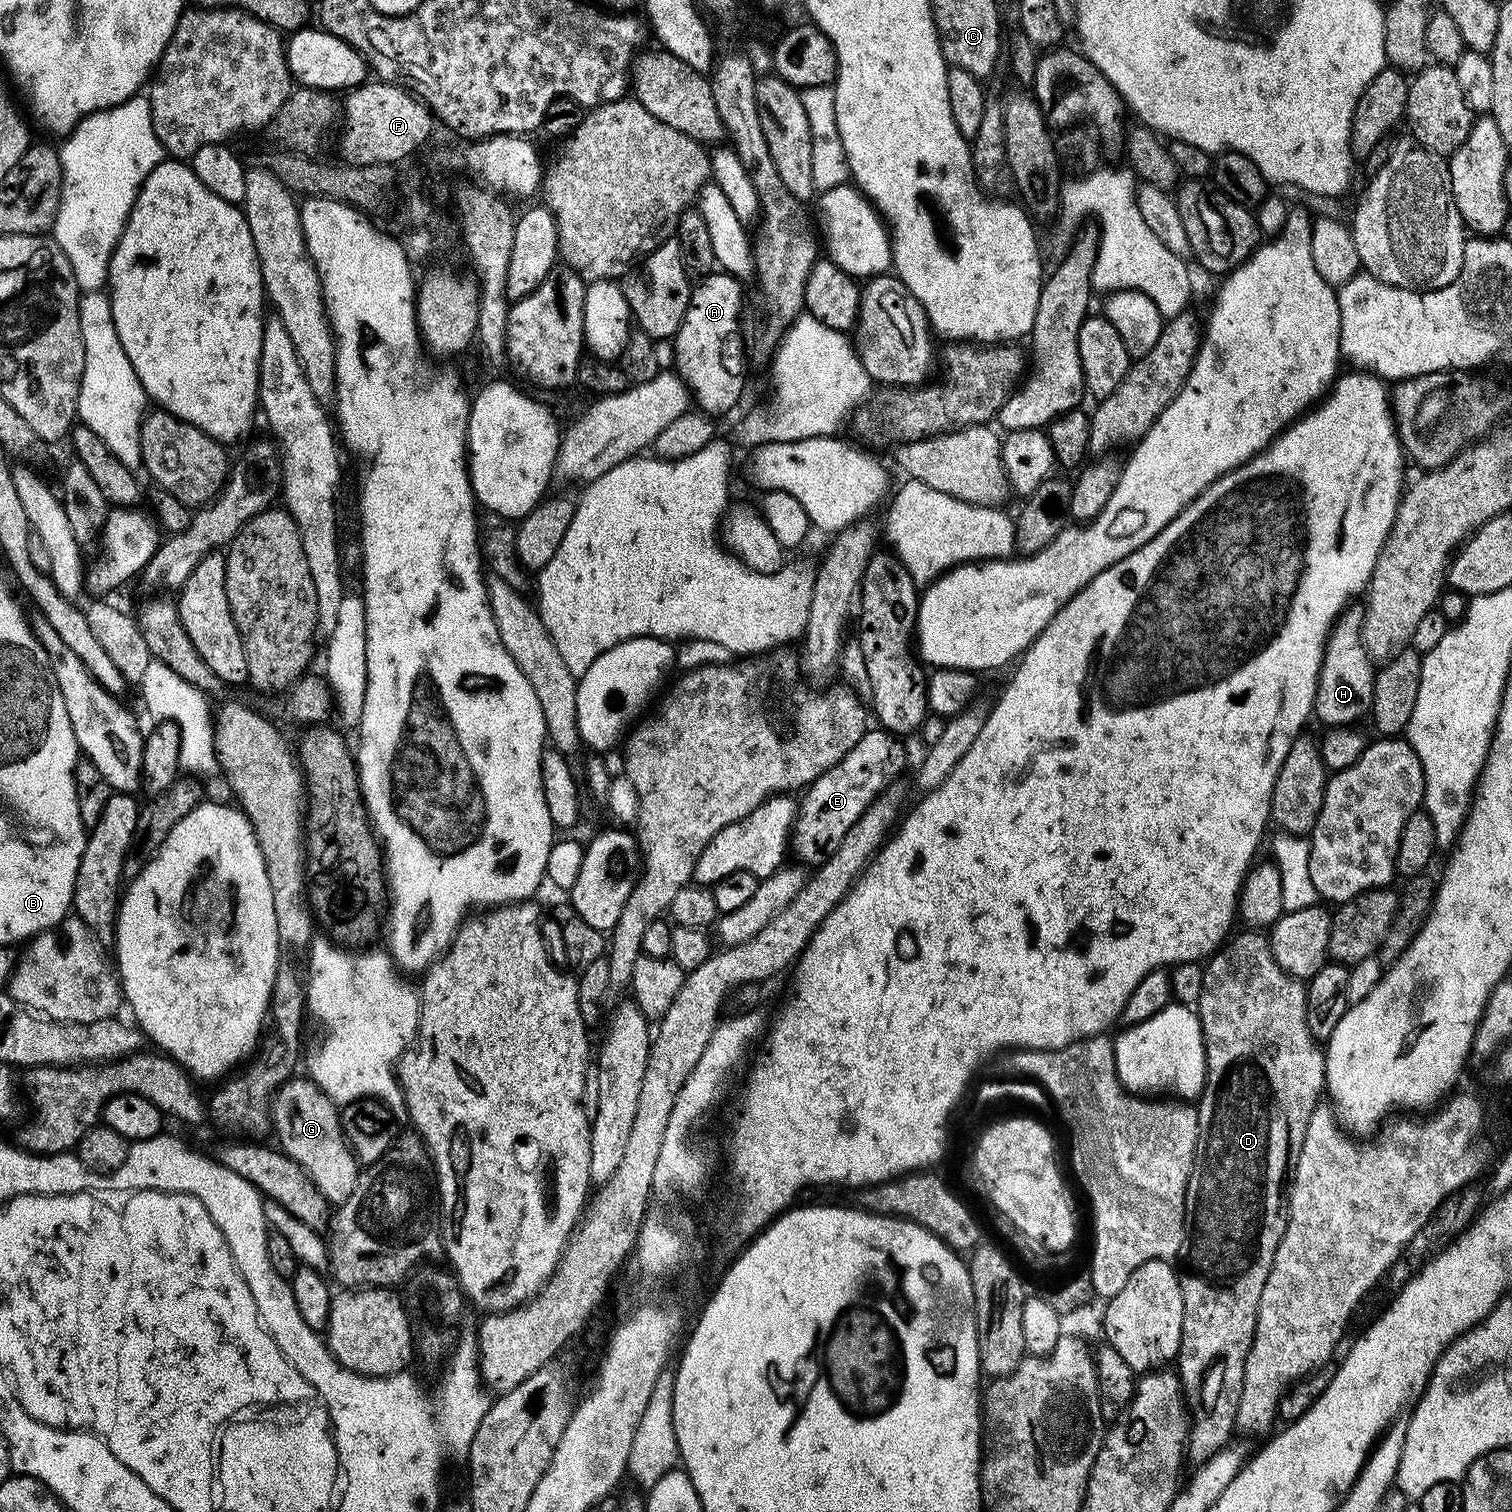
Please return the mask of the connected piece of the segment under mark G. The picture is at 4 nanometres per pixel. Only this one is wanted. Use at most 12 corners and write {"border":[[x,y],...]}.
{"border":[[309,1078],[272,1100],[279,1147],[339,1206],[356,1153],[338,1105]]}

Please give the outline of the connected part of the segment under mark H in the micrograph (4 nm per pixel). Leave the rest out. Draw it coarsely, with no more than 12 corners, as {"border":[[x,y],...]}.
{"border":[[1364,608],[1328,635],[1315,719],[1352,726],[1372,711],[1374,661],[1361,640]]}

